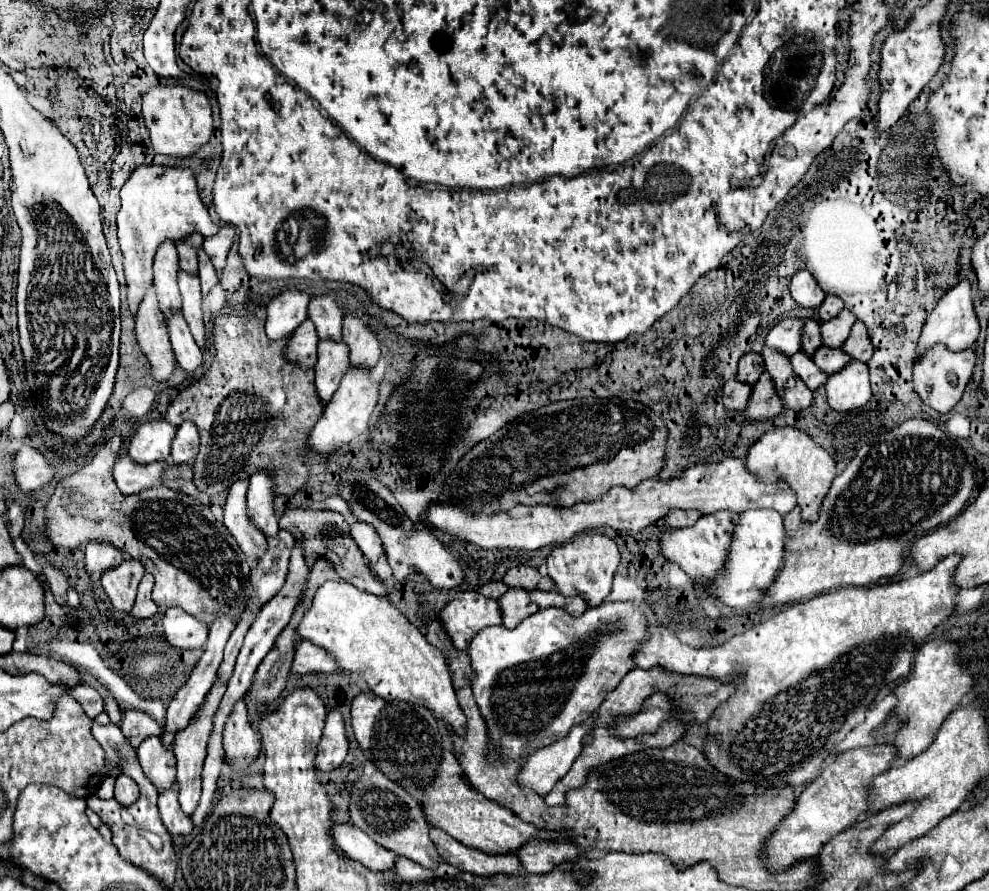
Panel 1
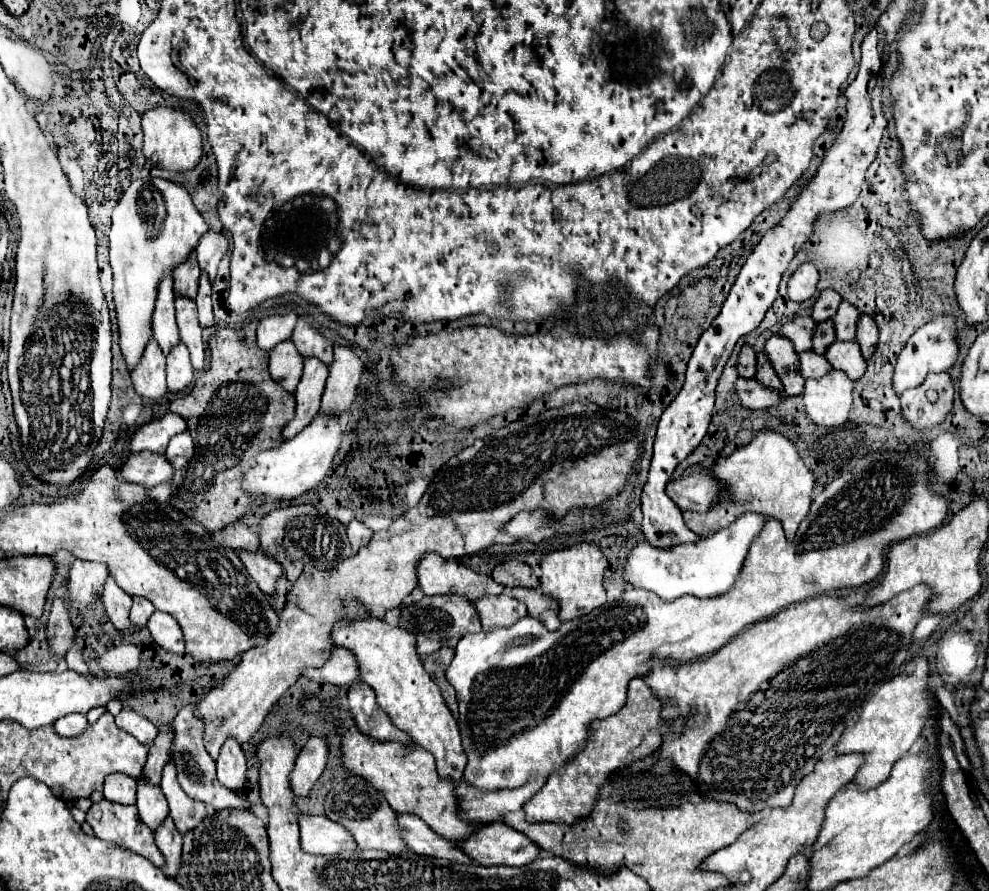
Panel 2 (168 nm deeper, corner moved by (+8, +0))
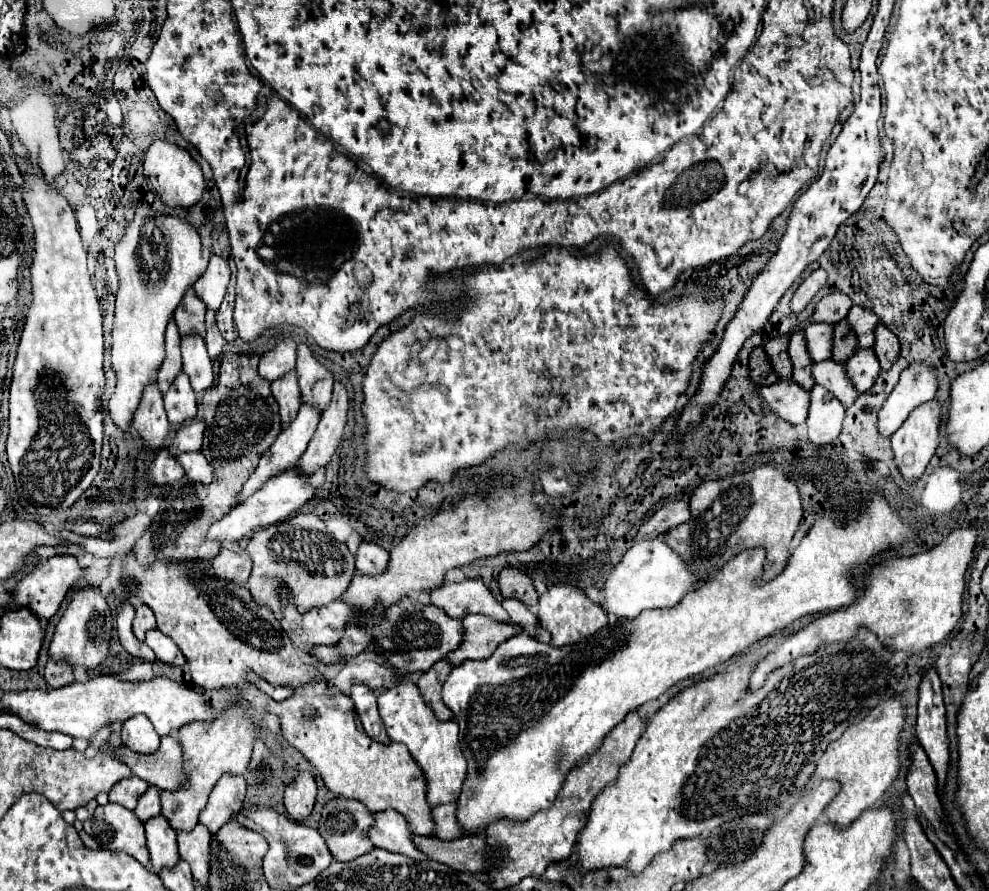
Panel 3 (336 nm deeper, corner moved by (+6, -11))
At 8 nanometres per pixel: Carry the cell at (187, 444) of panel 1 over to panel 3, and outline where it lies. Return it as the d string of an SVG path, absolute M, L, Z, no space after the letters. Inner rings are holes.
M183 452L177 456L177 462L183 466L189 480L209 484L213 480L213 468L207 464L201 452Z

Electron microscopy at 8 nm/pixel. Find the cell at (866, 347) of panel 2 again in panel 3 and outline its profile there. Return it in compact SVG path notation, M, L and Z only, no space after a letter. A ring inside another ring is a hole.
M879 324L875 328L875 346L873 346L877 358L879 358L879 364L883 370L891 368L891 364L895 362L895 358L899 356L899 340L895 334L889 332L887 326Z

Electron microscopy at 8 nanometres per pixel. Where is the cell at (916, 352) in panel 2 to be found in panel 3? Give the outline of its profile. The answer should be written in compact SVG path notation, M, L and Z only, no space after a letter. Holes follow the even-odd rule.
M911 362L899 376L897 386L879 410L879 430L891 436L909 416L913 408L935 398L937 392L937 368L927 362Z

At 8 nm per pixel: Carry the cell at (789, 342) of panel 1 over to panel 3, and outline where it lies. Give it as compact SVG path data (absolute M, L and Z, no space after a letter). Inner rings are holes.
M809 324L805 332L807 352L813 362L831 358L831 324Z

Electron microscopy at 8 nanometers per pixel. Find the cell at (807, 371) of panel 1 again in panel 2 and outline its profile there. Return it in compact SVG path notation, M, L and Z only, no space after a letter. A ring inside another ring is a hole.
M805 351L799 355L801 359L801 375L805 379L817 379L817 377L823 377L825 373L833 371L833 367L829 365L829 361L823 357L823 355L817 355L813 351Z

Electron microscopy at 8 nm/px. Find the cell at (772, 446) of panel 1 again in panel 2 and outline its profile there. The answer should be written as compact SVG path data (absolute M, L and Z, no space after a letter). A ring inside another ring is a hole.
M759 431L749 445L733 451L729 457L719 459L711 469L711 475L717 481L721 481L725 489L725 493L717 497L717 505L713 505L713 509L701 515L687 513L687 511L683 513L685 525L693 533L701 533L701 539L717 533L717 529L725 529L725 525L731 525L743 513L753 511L769 519L773 517L779 519L787 541L791 541L797 533L799 523L809 513L815 477L801 461L795 445L787 437L775 431ZM727 487L729 487L729 493L727 493Z

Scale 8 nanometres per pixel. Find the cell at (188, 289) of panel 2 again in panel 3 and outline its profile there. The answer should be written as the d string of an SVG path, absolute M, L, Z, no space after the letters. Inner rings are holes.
M189 288L175 310L175 322L181 336L193 334L193 332L205 336L205 310L207 308L201 304L195 290Z

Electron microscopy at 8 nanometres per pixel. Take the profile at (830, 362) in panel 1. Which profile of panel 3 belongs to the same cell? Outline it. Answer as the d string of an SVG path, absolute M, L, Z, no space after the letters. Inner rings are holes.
M859 348L843 366L847 378L853 382L857 392L867 392L875 384L877 374L881 370L879 360L875 360L875 352L871 348L869 350Z

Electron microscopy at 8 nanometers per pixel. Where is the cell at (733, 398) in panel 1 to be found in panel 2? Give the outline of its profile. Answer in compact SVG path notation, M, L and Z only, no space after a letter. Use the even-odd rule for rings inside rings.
M743 377L737 381L737 395L741 405L745 405L747 409L769 409L781 403L783 397L787 397L785 393L761 385L757 379L743 379Z

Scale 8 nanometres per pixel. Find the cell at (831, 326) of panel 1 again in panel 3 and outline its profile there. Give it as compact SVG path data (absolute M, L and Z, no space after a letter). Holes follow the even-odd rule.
M853 306L847 314L847 322L857 336L859 348L871 348L873 342L875 342L873 340L873 330L879 324L879 318L871 310L865 310L861 306Z

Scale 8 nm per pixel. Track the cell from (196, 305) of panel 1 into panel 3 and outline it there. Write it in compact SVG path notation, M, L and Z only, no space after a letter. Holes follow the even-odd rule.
M187 334L181 338L183 372L189 376L195 392L203 392L213 386L213 362L207 354L205 340L197 334Z

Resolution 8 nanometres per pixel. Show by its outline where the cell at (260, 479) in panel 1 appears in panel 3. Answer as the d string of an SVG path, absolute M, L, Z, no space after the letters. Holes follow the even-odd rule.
M227 548L219 550L219 554L213 558L213 570L217 576L223 576L225 580L235 580L237 584L245 584L251 574L251 556L247 552L231 552Z

